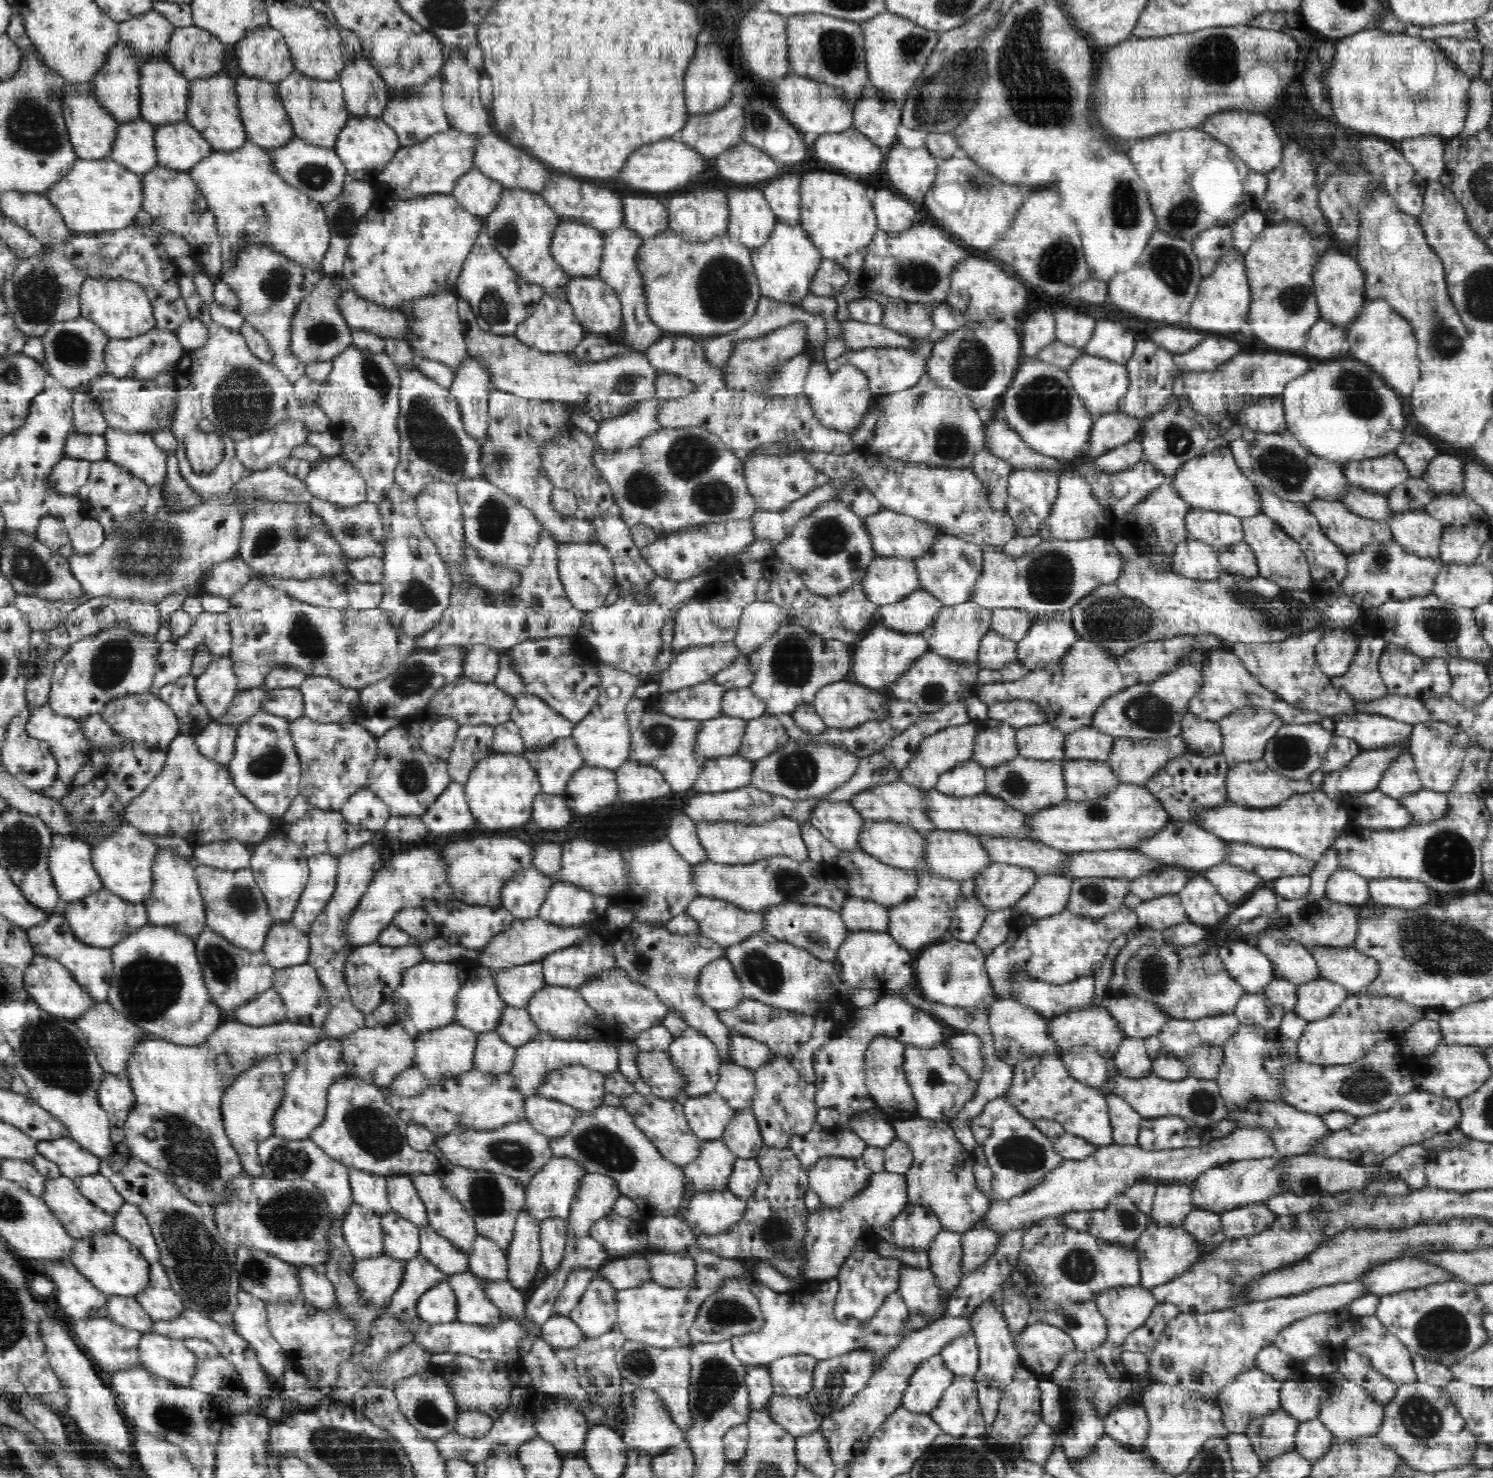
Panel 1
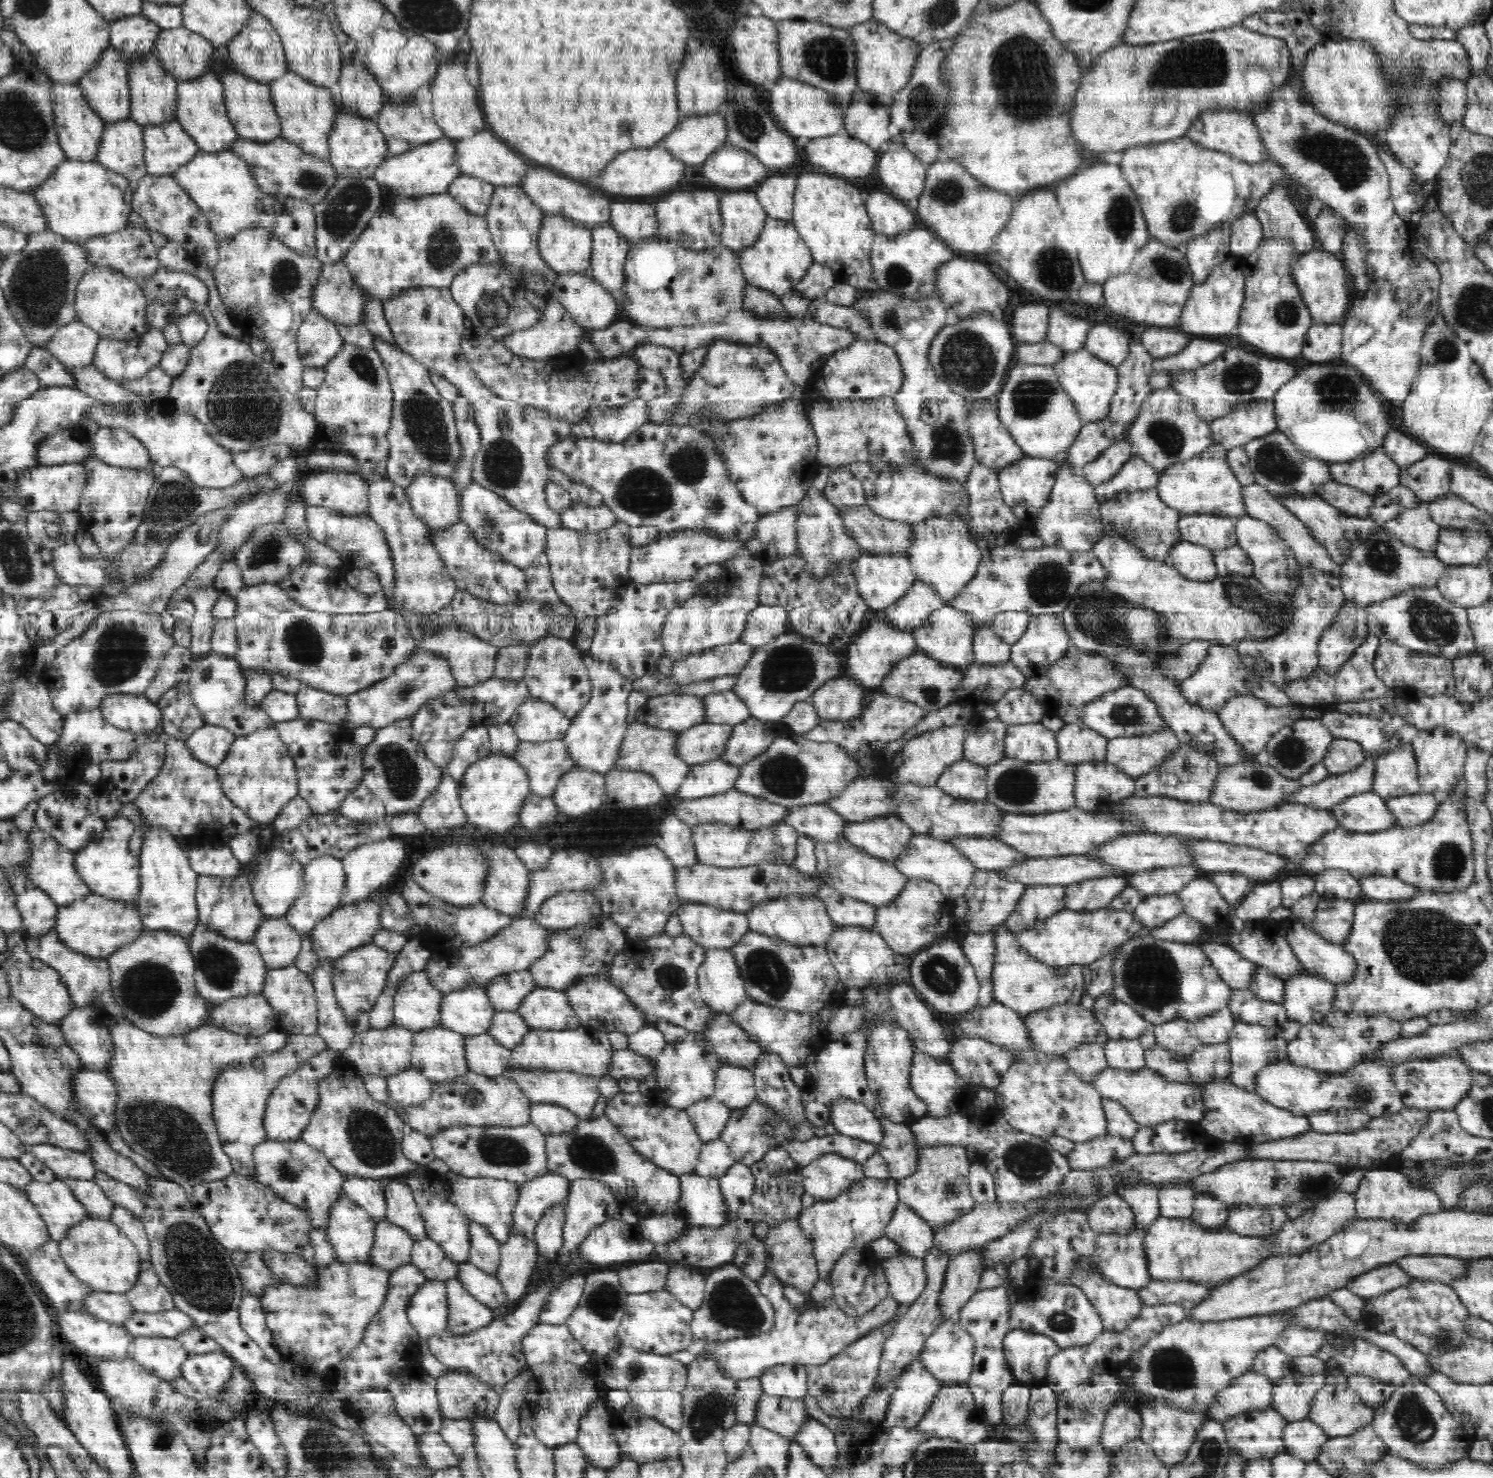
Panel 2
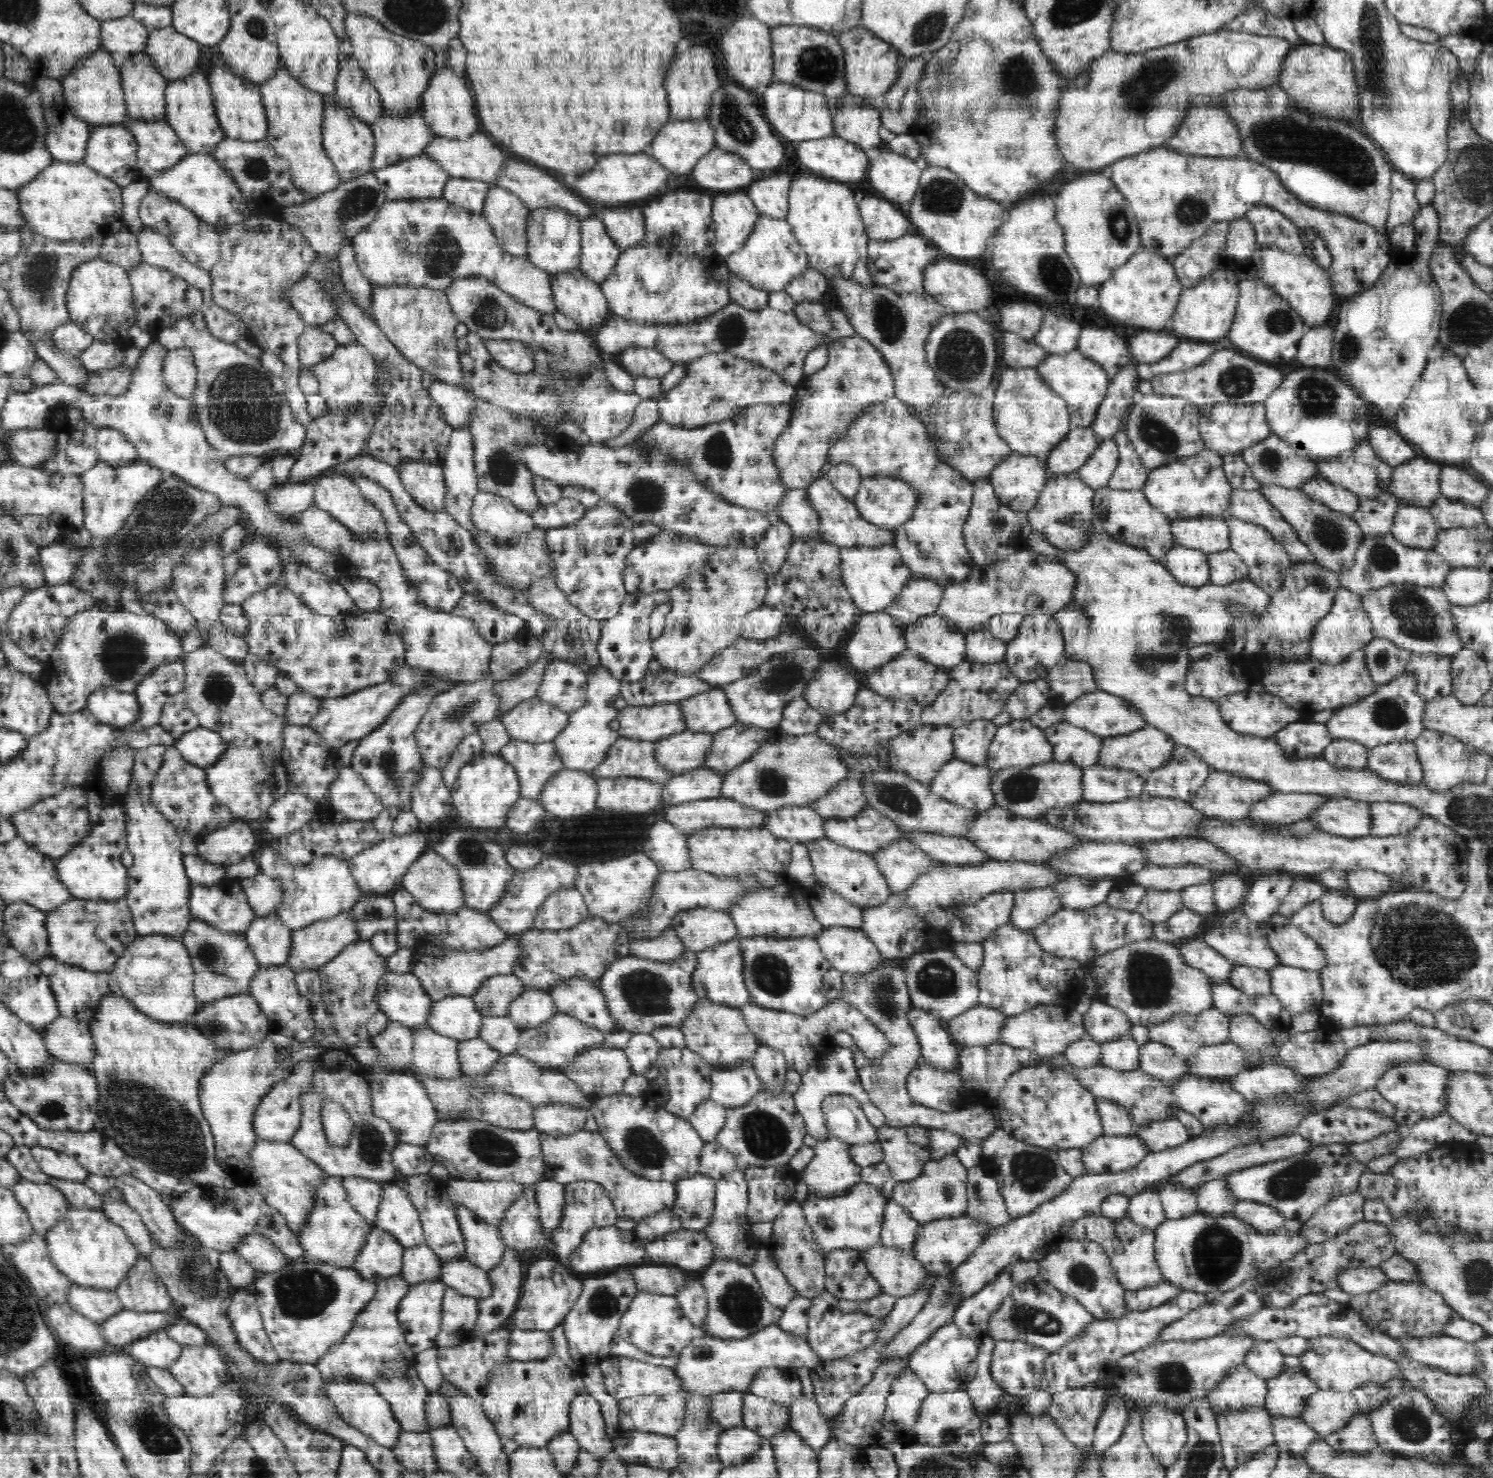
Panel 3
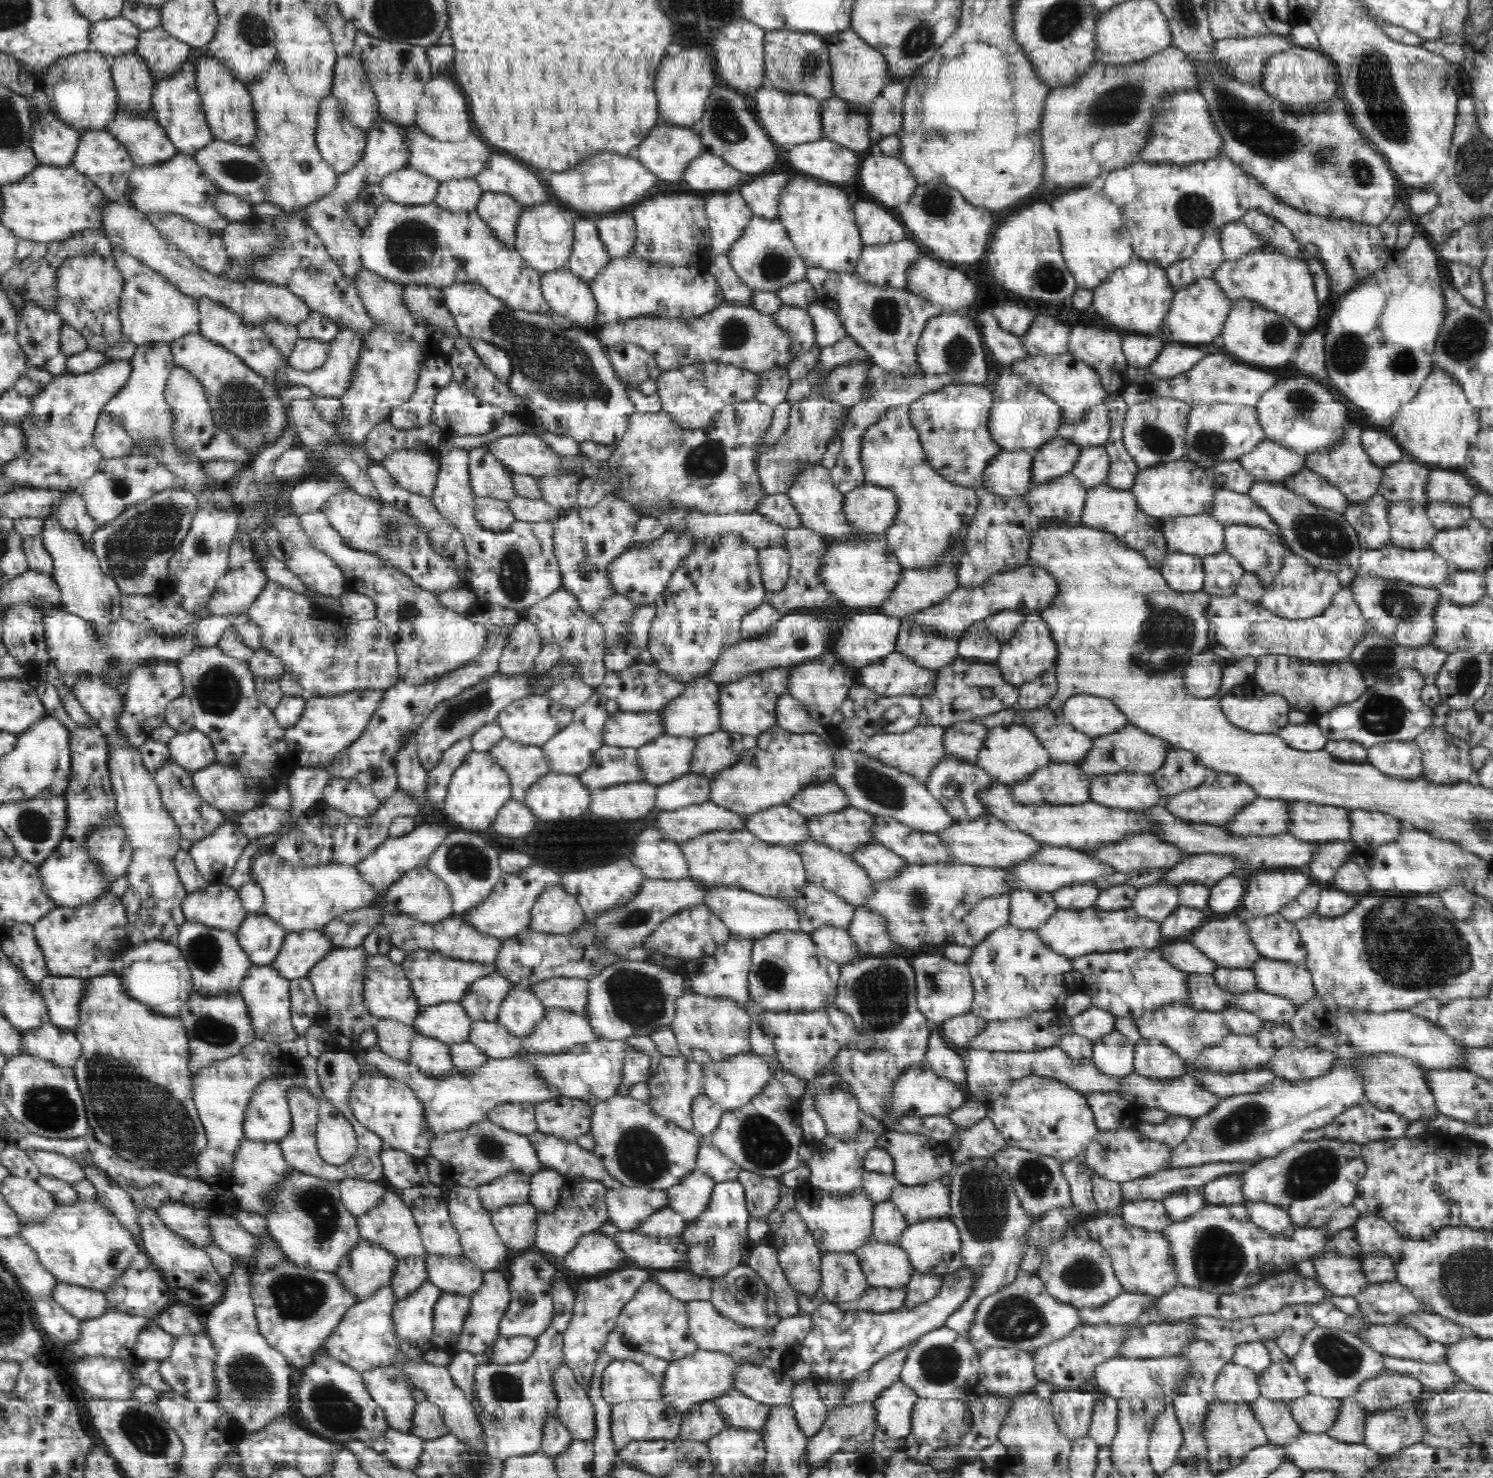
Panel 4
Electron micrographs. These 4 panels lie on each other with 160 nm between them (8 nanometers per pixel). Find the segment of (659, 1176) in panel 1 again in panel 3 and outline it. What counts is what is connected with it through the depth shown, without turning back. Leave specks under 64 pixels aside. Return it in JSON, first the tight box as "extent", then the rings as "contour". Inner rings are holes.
{"extent":[541,1129,676,1223],"contour":[[[586,1129],[574,1134],[558,1137],[541,1133],[541,1151],[545,1162],[545,1178],[567,1185],[577,1181],[592,1181],[601,1184],[612,1199],[618,1218],[634,1220],[639,1223],[649,1215],[672,1210],[676,1195],[675,1183],[670,1181],[651,1181],[644,1176],[634,1176],[628,1172],[610,1150],[609,1144],[599,1131],[592,1133]]]}

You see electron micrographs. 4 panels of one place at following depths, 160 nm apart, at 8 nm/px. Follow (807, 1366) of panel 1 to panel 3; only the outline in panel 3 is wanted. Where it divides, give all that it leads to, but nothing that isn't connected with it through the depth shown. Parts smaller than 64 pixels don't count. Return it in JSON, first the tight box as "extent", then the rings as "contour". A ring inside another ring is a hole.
{"extent":[748,1367,804,1406],"contour":[[[796,1367],[761,1368],[752,1380],[748,1392],[784,1406],[804,1397]]]}

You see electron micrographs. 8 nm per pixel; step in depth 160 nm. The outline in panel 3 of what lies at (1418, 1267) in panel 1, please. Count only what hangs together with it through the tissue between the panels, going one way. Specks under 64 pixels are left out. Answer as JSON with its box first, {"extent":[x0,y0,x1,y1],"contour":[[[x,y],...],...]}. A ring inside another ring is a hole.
{"extent":[1338,1267,1388,1296],"contour":[[[1377,1267],[1344,1268],[1338,1274],[1338,1287],[1351,1296],[1375,1292],[1388,1282],[1386,1274]]]}

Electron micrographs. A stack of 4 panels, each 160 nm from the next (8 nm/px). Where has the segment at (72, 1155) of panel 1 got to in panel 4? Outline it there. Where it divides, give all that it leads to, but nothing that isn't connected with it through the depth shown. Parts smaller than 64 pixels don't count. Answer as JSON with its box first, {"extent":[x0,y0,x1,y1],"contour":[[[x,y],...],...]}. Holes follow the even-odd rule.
{"extent":[25,1149,85,1184],"contour":[[[38,1149],[25,1150],[25,1153],[39,1168],[42,1175],[48,1175],[72,1184],[85,1178],[81,1165],[63,1154]]]}

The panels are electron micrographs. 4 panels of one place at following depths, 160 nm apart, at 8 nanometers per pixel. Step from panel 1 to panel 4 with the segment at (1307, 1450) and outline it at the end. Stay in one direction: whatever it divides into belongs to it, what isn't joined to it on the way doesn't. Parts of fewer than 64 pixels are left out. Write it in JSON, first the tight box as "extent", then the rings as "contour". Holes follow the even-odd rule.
{"extent":[1249,1397,1303,1445],"contour":[[[1260,1397],[1249,1403],[1256,1420],[1264,1427],[1273,1445],[1282,1445],[1295,1439],[1303,1430],[1292,1418],[1289,1404]]]}

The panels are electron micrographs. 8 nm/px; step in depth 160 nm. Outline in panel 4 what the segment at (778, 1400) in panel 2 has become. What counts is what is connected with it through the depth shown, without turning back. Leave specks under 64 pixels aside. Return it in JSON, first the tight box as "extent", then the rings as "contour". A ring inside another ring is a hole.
{"extent":[713,1390,771,1432],"contour":[[[730,1390],[713,1400],[728,1427],[760,1432],[770,1414],[771,1405],[746,1397],[738,1390]]]}

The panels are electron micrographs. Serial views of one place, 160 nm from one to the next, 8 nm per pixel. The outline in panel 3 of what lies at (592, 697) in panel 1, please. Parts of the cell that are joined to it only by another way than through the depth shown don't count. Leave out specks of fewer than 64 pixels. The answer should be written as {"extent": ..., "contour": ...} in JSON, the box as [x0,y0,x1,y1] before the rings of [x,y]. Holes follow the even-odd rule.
{"extent":[537,652,588,713],"contour":[[[548,652],[548,665],[538,686],[537,697],[554,705],[562,712],[571,713],[586,704],[588,675],[577,665],[568,660],[560,660],[555,653]]]}

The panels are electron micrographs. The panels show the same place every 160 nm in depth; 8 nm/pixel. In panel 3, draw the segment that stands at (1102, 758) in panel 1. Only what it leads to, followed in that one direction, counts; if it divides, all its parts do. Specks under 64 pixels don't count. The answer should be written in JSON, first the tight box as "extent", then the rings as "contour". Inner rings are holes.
{"extent":[1043,720,1104,770],"contour":[[[1066,720],[1043,731],[1053,746],[1053,761],[1078,765],[1082,770],[1099,762],[1104,737],[1096,736]]]}

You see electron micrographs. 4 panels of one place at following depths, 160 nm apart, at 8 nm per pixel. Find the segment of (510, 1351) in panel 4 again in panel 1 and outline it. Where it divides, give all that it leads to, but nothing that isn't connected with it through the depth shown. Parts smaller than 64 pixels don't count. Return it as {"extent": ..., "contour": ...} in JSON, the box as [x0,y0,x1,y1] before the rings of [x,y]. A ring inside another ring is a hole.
{"extent":[540,1315,584,1348],"contour":[[[553,1315],[541,1327],[540,1335],[552,1348],[574,1348],[584,1337],[581,1328],[568,1315]]]}

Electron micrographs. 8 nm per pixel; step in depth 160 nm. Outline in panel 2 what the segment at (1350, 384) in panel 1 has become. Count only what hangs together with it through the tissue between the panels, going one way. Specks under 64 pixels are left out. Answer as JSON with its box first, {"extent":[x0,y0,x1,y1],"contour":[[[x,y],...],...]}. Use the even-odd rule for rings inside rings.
{"extent":[1272,362,1391,461],"contour":[[[1346,362],[1312,364],[1308,368],[1298,368],[1294,378],[1283,384],[1272,399],[1277,430],[1283,432],[1308,458],[1353,461],[1355,458],[1366,456],[1367,452],[1374,449],[1382,449],[1383,440],[1391,430],[1388,420],[1389,403],[1370,388],[1358,369]]]}

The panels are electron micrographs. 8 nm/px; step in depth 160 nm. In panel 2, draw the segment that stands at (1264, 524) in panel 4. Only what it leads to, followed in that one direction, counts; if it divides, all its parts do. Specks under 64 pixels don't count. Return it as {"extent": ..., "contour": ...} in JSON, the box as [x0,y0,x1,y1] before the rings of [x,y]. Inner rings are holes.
{"extent":[1242,483,1342,577],"contour":[[[1257,483],[1243,486],[1242,489],[1243,501],[1245,504],[1245,514],[1263,520],[1273,526],[1273,529],[1278,532],[1282,540],[1288,543],[1288,546],[1293,550],[1294,558],[1300,563],[1303,568],[1310,568],[1320,572],[1328,572],[1333,576],[1340,577],[1342,574],[1341,565],[1336,564],[1328,554],[1328,551],[1309,533],[1306,525],[1298,520],[1271,492],[1268,492],[1266,487]]]}

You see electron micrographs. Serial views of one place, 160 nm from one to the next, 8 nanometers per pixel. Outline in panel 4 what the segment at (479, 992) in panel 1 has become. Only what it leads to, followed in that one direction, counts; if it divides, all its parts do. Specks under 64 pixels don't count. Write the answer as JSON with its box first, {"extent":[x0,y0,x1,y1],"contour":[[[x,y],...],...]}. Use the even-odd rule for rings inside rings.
{"extent":[412,1001,472,1045],"contour":[[[450,1001],[423,1007],[412,1025],[418,1033],[451,1045],[469,1040],[472,1023],[459,1001]]]}

